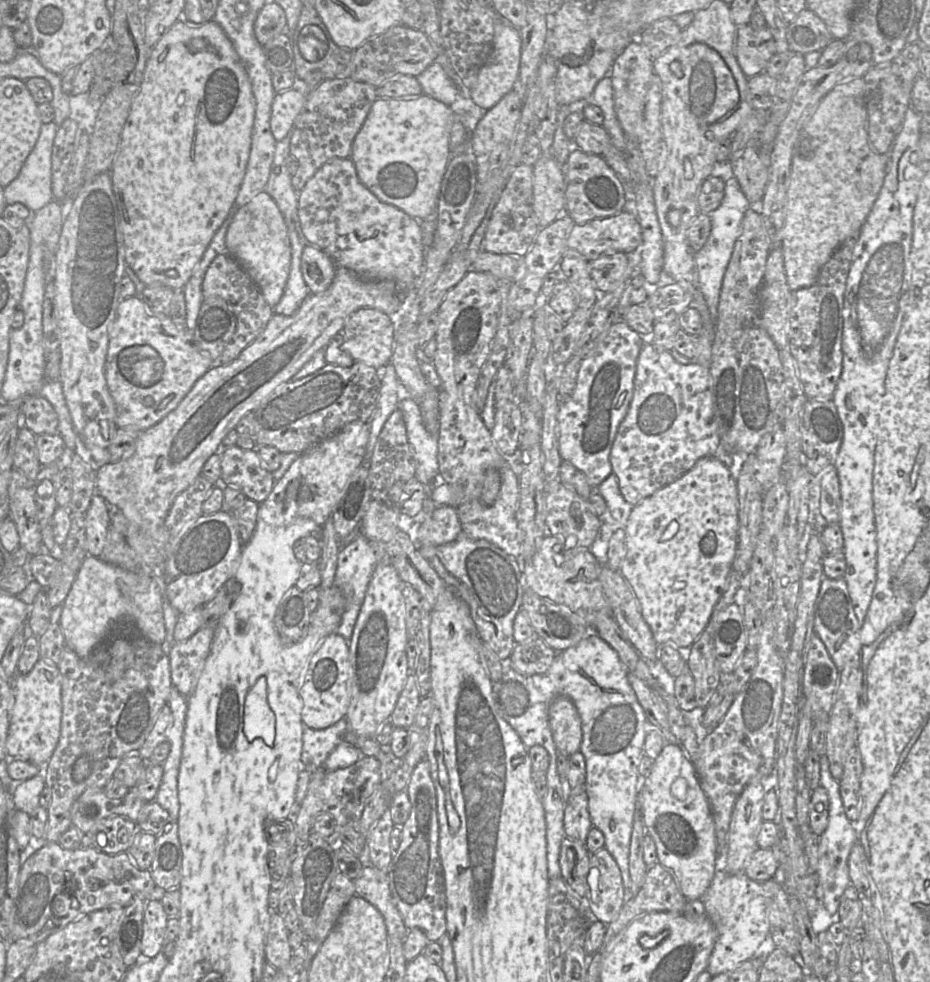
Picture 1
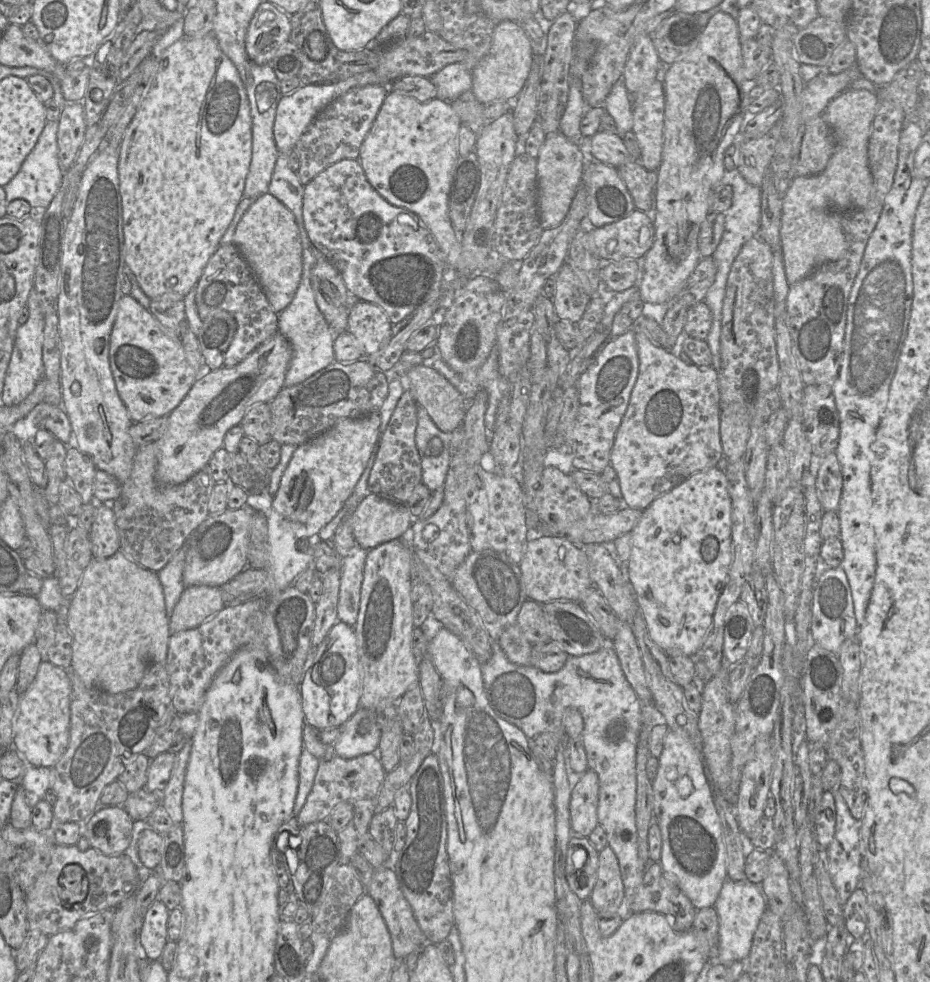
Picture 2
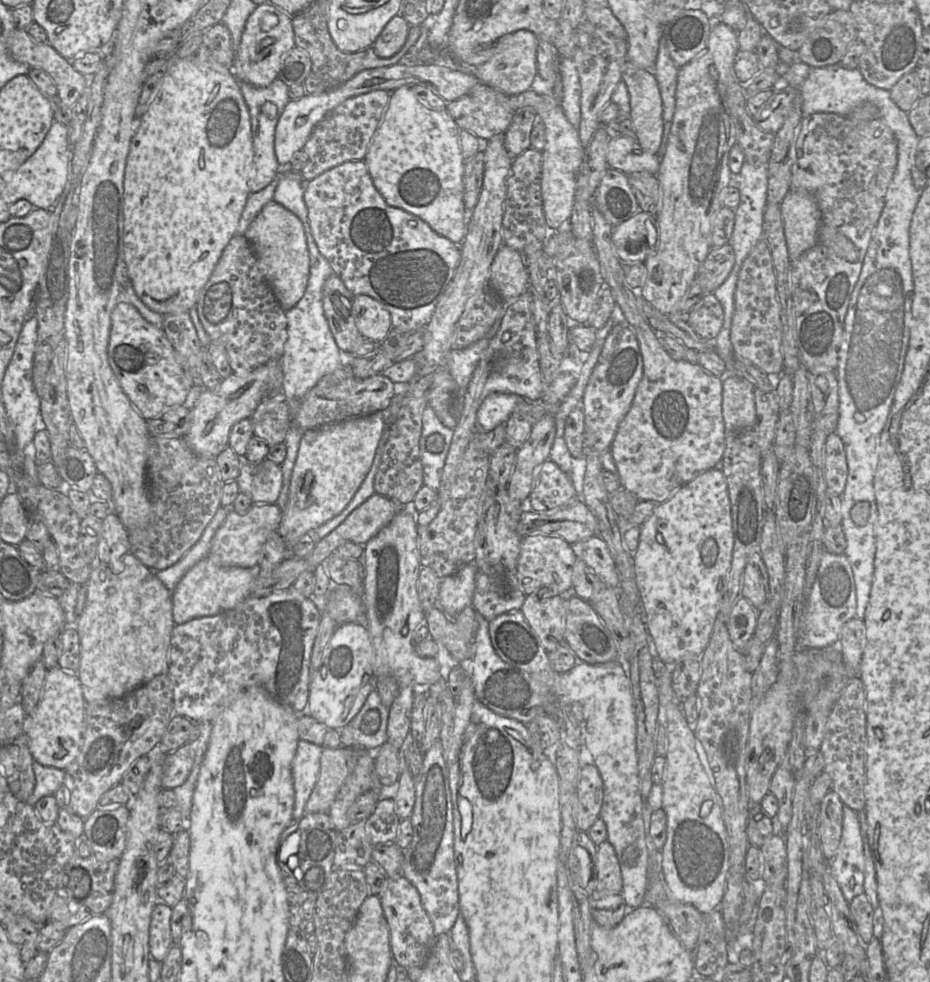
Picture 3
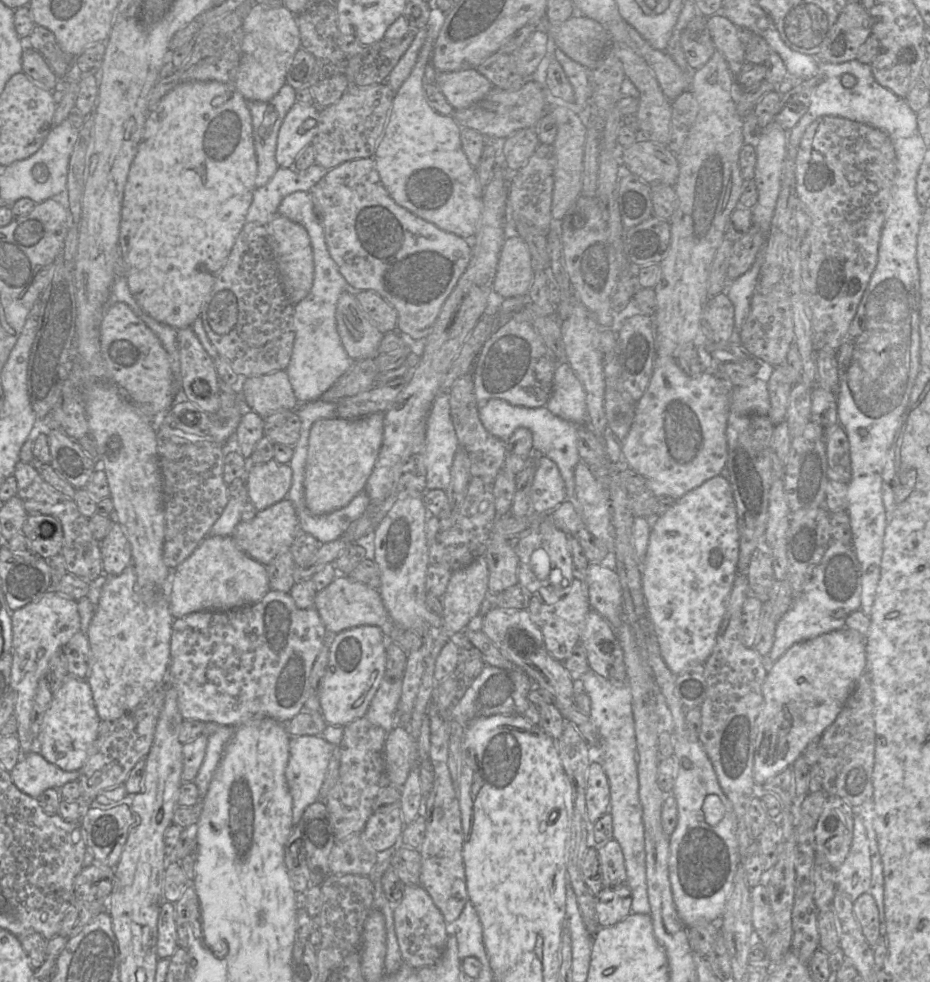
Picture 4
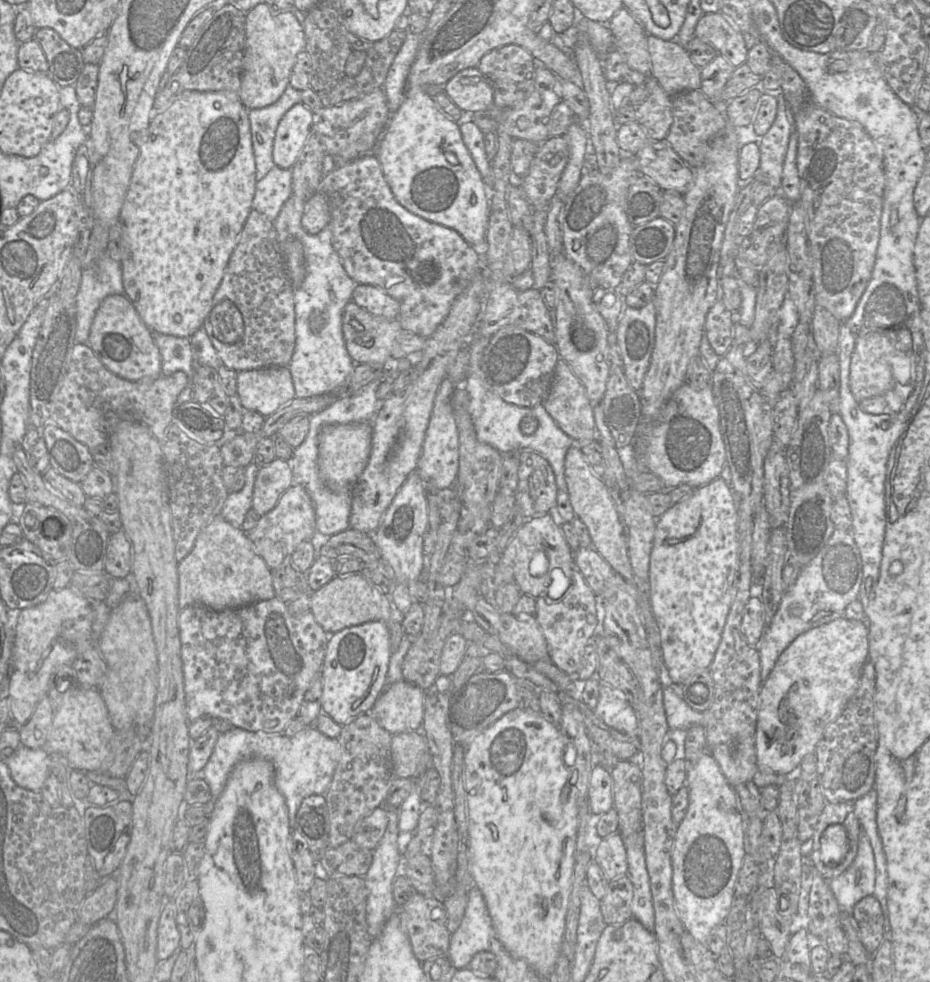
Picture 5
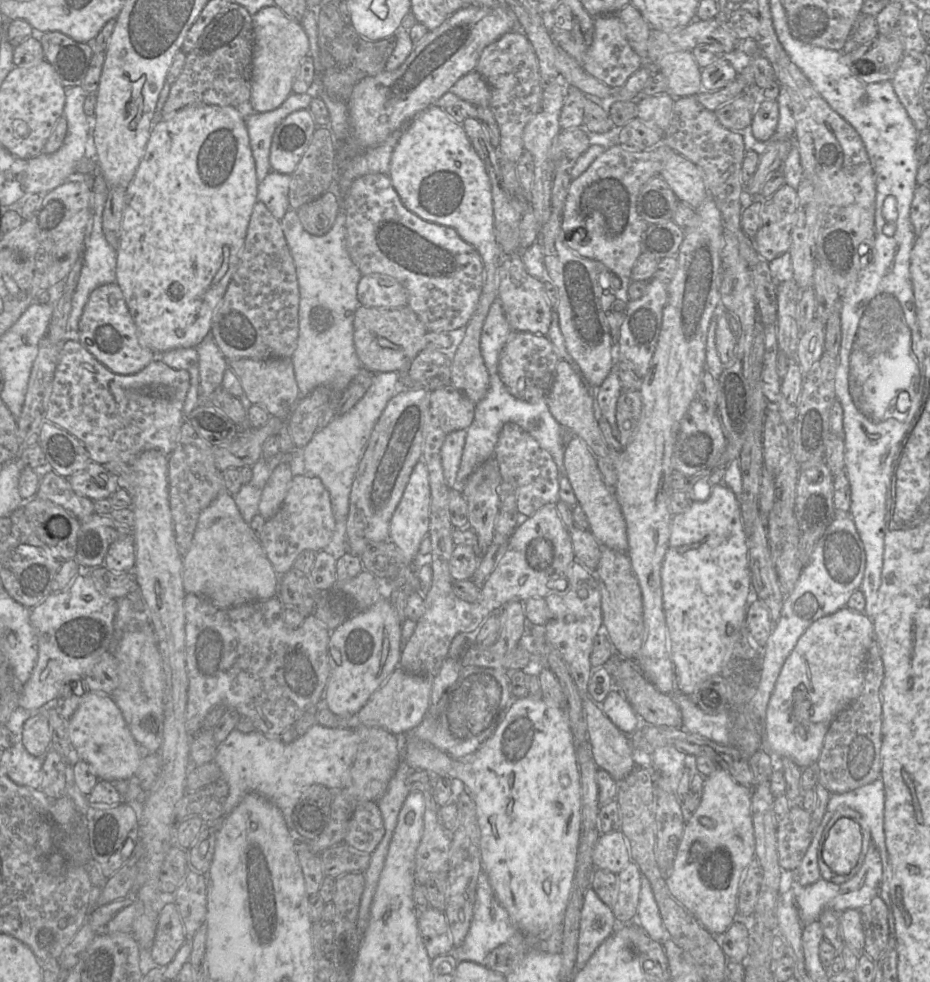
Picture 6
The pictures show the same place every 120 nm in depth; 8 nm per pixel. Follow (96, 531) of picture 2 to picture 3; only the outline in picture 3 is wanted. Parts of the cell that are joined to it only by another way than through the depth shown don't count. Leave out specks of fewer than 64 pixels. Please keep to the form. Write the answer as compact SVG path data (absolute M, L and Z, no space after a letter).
M113 511L102 520L102 533L97 546L97 560L108 564L129 553L130 543L127 529Z

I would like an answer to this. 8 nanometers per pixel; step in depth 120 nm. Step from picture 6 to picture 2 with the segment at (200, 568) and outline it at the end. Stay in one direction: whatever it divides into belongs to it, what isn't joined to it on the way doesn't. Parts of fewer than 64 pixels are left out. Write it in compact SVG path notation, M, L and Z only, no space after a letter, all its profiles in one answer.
M208 585L186 587L170 617L171 635L201 625L224 607L221 587Z

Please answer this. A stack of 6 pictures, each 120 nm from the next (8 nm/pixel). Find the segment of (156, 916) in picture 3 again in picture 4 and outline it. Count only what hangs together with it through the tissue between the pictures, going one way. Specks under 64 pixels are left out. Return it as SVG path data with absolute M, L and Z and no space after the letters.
M162 902L157 925L157 956L159 959L170 959L179 947L175 924L175 903Z

